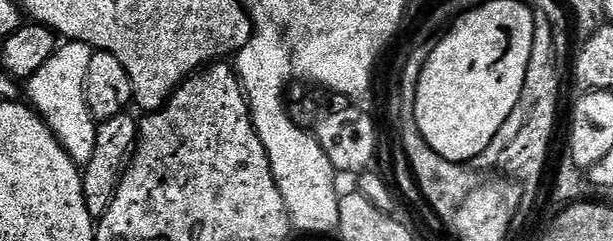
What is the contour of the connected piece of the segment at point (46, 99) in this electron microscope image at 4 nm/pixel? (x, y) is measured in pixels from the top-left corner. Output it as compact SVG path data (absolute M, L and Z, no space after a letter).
M69 40L55 48L52 57L26 83L26 95L31 99L31 106L52 129L70 158L79 165L91 159L95 148L97 122L91 116L84 97L84 82L93 52L87 43Z

